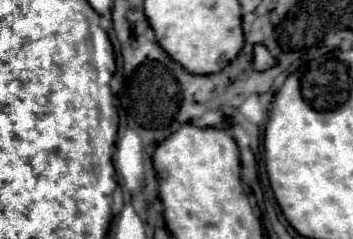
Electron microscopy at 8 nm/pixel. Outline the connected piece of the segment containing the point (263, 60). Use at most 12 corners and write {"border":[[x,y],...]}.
{"border":[[254,46],[254,70],[264,72],[276,60],[264,46]]}

